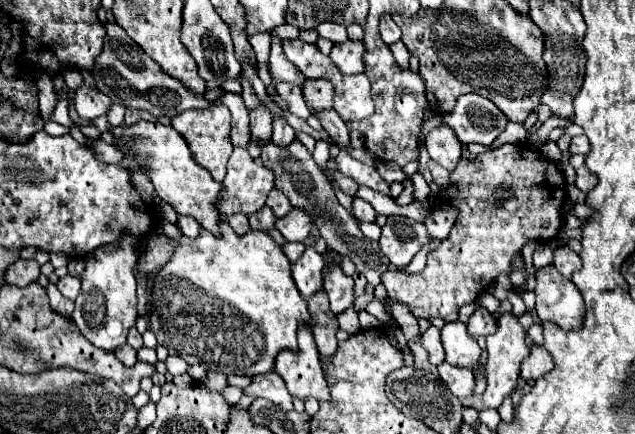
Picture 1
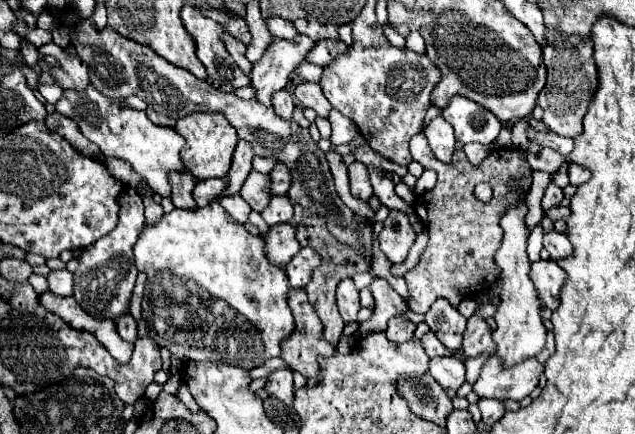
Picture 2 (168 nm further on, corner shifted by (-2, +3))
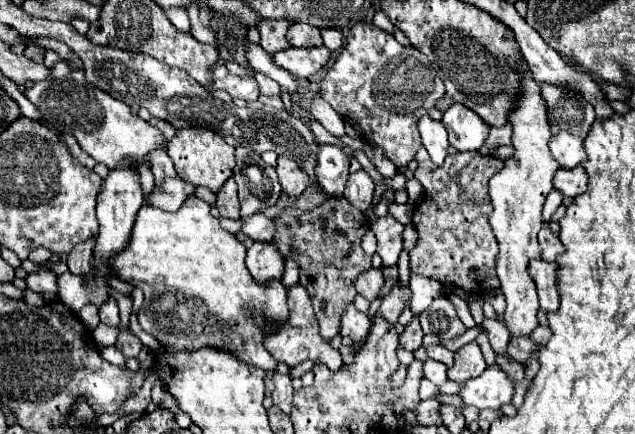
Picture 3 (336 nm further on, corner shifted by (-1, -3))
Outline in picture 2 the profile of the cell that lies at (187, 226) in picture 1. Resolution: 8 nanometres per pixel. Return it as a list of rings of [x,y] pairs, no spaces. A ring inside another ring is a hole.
[[[171,172],[169,174],[169,182],[171,182],[171,200],[177,208],[195,208],[195,200],[191,196],[193,188],[195,188],[195,178],[191,178],[191,174],[187,172]]]

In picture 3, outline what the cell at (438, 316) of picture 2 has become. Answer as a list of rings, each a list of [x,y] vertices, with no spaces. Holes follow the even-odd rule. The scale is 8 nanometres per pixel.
[[[444,296],[434,298],[434,302],[420,314],[420,326],[424,334],[434,334],[440,340],[452,340],[466,332],[466,326],[456,316],[452,302]]]

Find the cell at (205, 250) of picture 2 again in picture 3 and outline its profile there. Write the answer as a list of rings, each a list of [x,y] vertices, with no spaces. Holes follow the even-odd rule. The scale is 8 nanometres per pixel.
[[[200,198],[186,200],[184,208],[174,214],[144,204],[136,216],[136,226],[132,230],[128,248],[112,258],[116,277],[144,292],[144,304],[138,310],[138,322],[142,330],[152,334],[166,348],[194,352],[210,346],[226,350],[254,368],[276,370],[278,360],[264,348],[264,338],[268,336],[268,328],[272,332],[280,326],[280,322],[288,320],[286,288],[280,280],[270,280],[268,284],[258,284],[254,280],[244,264],[246,246],[234,234],[224,230],[210,210],[212,206]],[[256,316],[264,318],[262,326],[256,326]]]

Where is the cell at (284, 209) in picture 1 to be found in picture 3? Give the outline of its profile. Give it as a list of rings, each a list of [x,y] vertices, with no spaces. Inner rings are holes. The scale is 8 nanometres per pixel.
[[[254,214],[254,216],[248,216],[244,218],[244,226],[242,226],[242,232],[248,234],[252,240],[262,240],[262,242],[268,242],[274,238],[274,220],[264,216],[264,214]]]

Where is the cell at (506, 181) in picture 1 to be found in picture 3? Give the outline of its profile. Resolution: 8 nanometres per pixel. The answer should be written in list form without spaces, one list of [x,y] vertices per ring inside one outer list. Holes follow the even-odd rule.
[[[424,148],[416,152],[414,160],[418,162],[414,178],[424,186],[424,193],[412,217],[418,242],[410,252],[410,272],[462,288],[470,294],[496,290],[500,286],[494,270],[498,242],[488,222],[492,212],[492,204],[488,204],[488,180],[502,170],[504,160],[480,156],[478,152],[454,152],[438,168]]]

